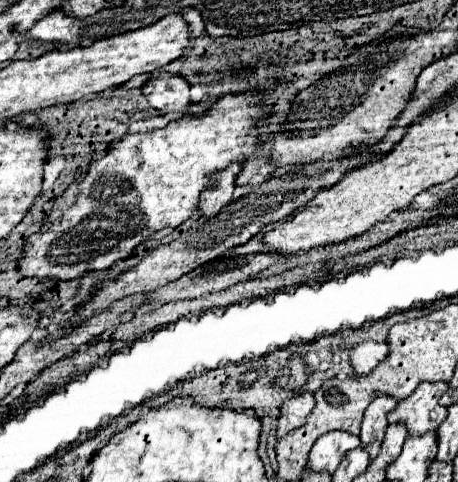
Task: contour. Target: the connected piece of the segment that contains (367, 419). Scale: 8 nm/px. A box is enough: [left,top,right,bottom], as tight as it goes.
[360,396,396,460]

